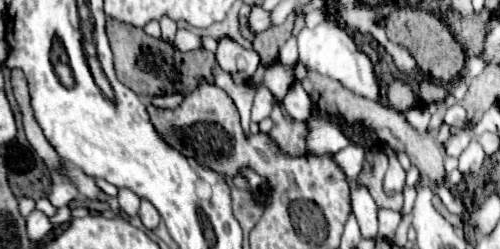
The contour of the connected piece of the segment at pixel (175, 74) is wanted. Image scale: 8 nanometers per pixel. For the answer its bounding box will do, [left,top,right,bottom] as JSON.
[106,20,214,98]

